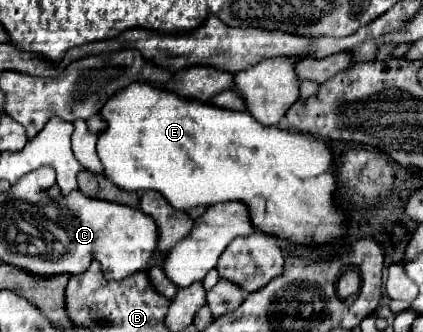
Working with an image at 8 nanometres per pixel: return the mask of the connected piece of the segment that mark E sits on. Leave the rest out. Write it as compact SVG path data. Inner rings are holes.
M132 82L130 86L126 86L126 90L116 92L100 110L104 128L98 134L98 158L104 166L104 174L122 190L130 190L130 192L140 192L140 190L156 190L160 194L164 194L164 198L168 198L168 202L172 206L176 206L176 210L190 210L196 206L210 206L216 202L228 202L228 200L244 200L244 204L250 208L252 214L252 222L256 222L256 226L268 234L280 236L280 238L288 238L296 244L306 244L306 242L316 242L316 244L324 244L324 242L332 242L332 240L340 240L344 236L344 214L342 210L336 210L336 202L332 202L332 190L336 180L332 178L332 152L328 150L328 146L312 136L302 136L302 134L292 134L288 130L280 130L276 126L264 126L260 124L254 116L250 116L248 112L234 112L234 110L226 110L220 106L212 106L206 102L196 102L196 100L188 100L182 98L174 92L162 90L152 86L150 82Z

